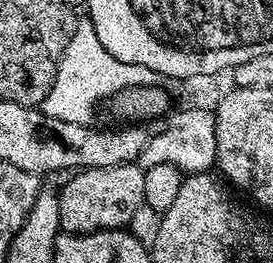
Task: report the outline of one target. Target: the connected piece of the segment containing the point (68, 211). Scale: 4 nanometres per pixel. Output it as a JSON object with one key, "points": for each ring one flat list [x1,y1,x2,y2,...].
{"points":[[136,164,110,165,109,168,85,167,64,183,60,197,60,229,66,235,89,235,95,231,124,229,144,207,145,170]]}

